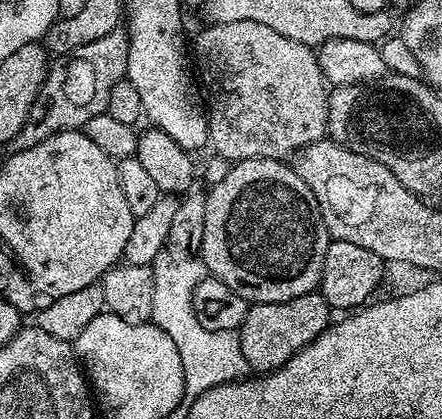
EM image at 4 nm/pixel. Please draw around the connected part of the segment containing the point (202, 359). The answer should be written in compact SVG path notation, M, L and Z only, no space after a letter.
M168 248L159 251L151 266L155 279L155 299L151 303L152 324L159 326L175 342L179 360L183 363L185 396L192 399L211 387L219 387L228 381L240 381L250 372L247 359L243 359L243 347L237 331L207 331L195 319L193 292L207 270L200 256L184 257L181 253L169 253Z

